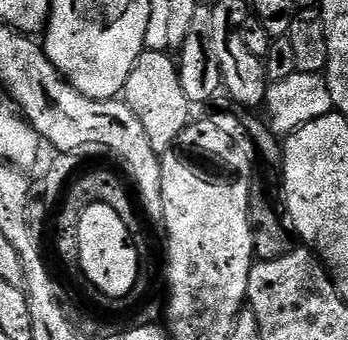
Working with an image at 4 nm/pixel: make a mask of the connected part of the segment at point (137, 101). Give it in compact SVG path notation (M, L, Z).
M144 49L122 92L127 106L133 108L137 120L141 120L141 126L149 136L149 142L161 156L171 149L177 136L181 136L181 132L193 122L191 118L193 103L185 94L185 88L181 86L176 59L172 55L170 58L169 55L170 53L162 50Z

